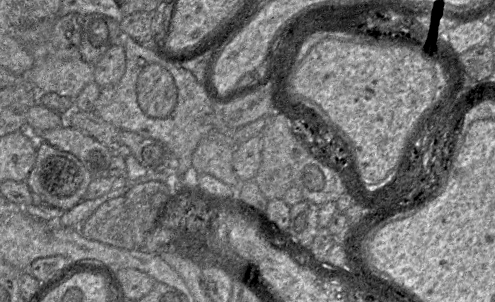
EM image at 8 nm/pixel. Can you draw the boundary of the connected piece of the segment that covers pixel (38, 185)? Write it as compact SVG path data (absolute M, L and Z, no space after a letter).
M37 141L36 161L25 182L38 201L58 208L69 208L84 198L93 179L76 156L44 141Z

